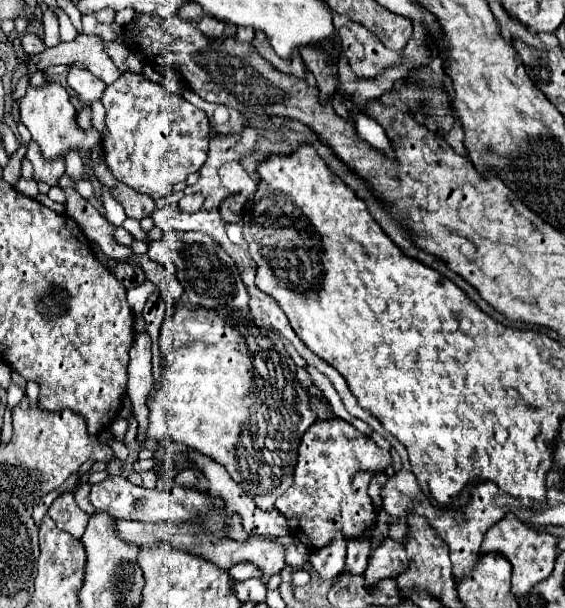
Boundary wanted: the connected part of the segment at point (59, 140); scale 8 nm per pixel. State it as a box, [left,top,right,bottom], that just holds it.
[17,83,101,159]

